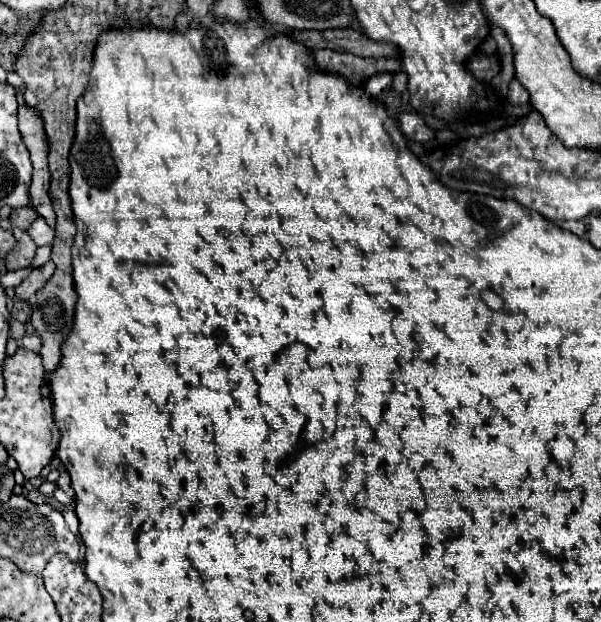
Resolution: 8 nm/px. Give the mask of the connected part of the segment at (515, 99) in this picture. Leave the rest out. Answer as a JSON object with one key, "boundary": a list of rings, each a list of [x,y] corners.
{"boundary":[[[517,79],[511,81],[507,97],[509,97],[509,101],[511,101],[513,105],[525,105],[525,103],[529,103],[529,93],[525,91],[525,87],[523,87]]]}

